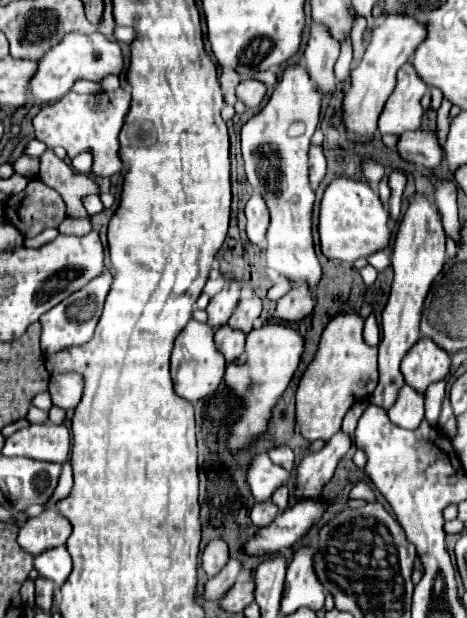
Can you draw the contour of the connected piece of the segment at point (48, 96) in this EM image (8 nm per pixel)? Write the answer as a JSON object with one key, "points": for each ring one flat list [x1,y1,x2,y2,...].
{"points":[[79,32,67,34,63,38,63,42,53,46,39,60,39,68,37,68,37,74,33,76,33,80,29,84,29,90,35,98,39,98,43,102,51,102,51,100,55,102,61,96,65,96,77,80,101,82,109,74,121,76,123,66,125,66,125,60,123,60,123,52,121,52,119,44,105,38,101,32,93,32,91,36,85,36]]}

